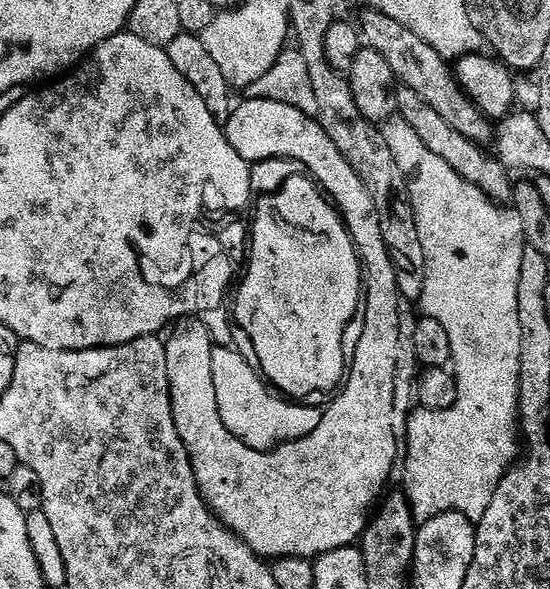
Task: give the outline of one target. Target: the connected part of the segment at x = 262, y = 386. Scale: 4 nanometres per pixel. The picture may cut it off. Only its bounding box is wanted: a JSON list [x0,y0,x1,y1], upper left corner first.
[165,99,404,561]

